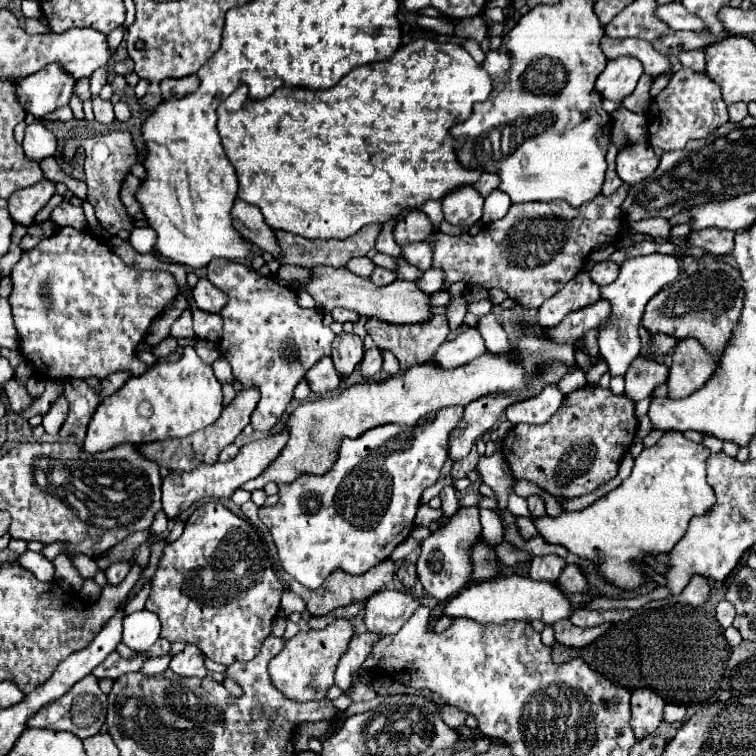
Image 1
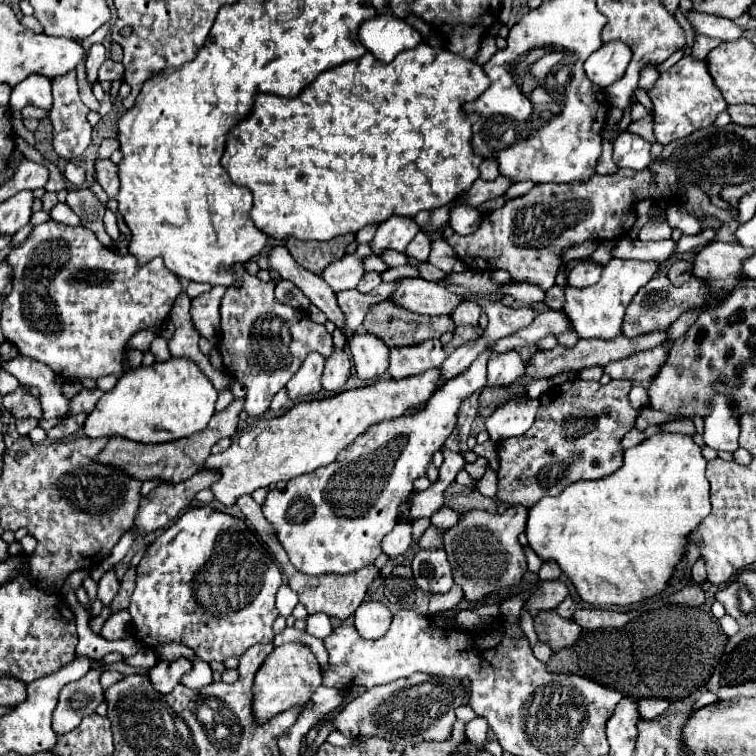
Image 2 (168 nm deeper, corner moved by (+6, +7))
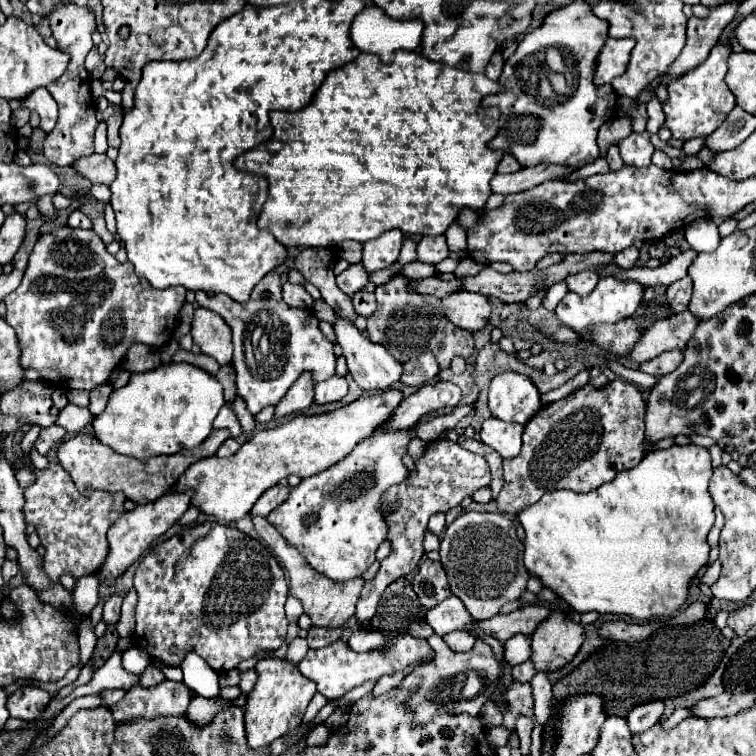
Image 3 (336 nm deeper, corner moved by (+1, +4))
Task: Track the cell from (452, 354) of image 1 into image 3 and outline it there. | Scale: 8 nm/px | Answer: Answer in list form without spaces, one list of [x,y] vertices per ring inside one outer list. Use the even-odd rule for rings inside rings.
[[[423,352],[415,360],[403,364],[401,382],[405,386],[419,388],[425,382],[431,382],[433,378],[437,378],[437,374],[439,374],[439,366],[437,366],[435,356],[431,356],[431,352]]]

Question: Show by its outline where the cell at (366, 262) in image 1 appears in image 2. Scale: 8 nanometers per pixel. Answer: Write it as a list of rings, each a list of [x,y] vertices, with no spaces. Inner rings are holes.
[[[370,255],[370,257],[364,257],[362,259],[362,263],[364,263],[364,269],[366,271],[386,271],[388,267],[384,265],[384,261],[382,259],[378,259],[378,255]]]

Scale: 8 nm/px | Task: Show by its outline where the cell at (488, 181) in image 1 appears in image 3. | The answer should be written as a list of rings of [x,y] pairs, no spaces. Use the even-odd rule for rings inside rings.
[[[505,154],[505,156],[503,156],[503,160],[499,162],[497,174],[511,174],[511,172],[517,172],[517,170],[521,170],[521,166],[519,166],[519,162],[515,160],[515,156]]]

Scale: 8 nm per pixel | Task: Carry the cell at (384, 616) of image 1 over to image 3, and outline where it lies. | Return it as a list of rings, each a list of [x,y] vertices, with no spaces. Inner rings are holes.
[[[355,630],[349,638],[349,648],[353,652],[369,652],[373,648],[379,648],[385,644],[385,636],[381,636],[381,632],[365,632],[365,630]]]

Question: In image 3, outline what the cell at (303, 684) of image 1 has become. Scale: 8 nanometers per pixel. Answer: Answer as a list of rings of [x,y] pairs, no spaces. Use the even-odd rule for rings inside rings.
[[[259,660],[255,666],[259,680],[249,694],[249,702],[245,708],[245,732],[247,732],[247,746],[249,748],[263,748],[275,742],[277,738],[285,736],[289,730],[297,728],[303,720],[307,704],[315,696],[317,688],[307,680],[299,668],[287,660]]]

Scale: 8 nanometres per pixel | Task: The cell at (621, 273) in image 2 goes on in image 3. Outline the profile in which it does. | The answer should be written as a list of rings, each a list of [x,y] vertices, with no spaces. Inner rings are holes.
[[[607,276],[607,278],[601,278],[597,282],[595,290],[589,296],[579,296],[575,292],[567,292],[565,298],[559,302],[559,306],[555,308],[555,314],[565,326],[569,326],[577,332],[583,332],[583,328],[587,328],[591,324],[619,322],[623,318],[633,316],[643,302],[643,290],[645,288],[639,282],[623,282],[623,280],[613,278],[613,276]]]

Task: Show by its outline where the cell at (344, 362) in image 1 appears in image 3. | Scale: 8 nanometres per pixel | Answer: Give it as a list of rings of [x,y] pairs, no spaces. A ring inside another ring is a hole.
[[[333,376],[331,380],[315,386],[315,404],[321,406],[321,404],[343,400],[345,394],[347,394],[347,380],[341,376]]]

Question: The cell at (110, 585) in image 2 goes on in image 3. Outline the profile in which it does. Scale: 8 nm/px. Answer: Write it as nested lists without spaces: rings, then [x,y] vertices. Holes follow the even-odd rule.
[[[111,596],[105,606],[103,606],[103,622],[109,624],[117,624],[119,622],[119,608],[121,608],[121,598],[119,596]]]

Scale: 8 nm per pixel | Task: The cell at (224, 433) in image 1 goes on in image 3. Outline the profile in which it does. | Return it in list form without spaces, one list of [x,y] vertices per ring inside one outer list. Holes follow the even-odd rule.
[[[81,430],[75,436],[71,436],[71,438],[67,438],[65,442],[59,444],[57,458],[59,458],[59,464],[71,474],[79,492],[85,492],[85,490],[123,492],[127,496],[127,500],[133,500],[135,504],[149,504],[149,502],[155,502],[157,498],[161,498],[165,492],[169,492],[171,484],[175,484],[175,480],[193,462],[197,462],[201,458],[207,458],[207,456],[215,456],[217,448],[227,438],[229,438],[227,430],[213,430],[211,436],[207,436],[207,440],[199,448],[183,450],[175,456],[157,456],[157,458],[139,462],[135,458],[119,456],[119,454],[111,452],[111,448],[107,448],[103,442],[99,442],[93,432]]]

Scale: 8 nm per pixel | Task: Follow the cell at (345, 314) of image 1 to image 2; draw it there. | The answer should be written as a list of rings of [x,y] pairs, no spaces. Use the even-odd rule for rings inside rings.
[[[380,283],[374,291],[370,293],[360,293],[356,289],[350,291],[340,291],[336,295],[336,301],[340,305],[340,311],[344,313],[346,319],[346,327],[350,331],[356,331],[360,327],[360,323],[364,321],[368,309],[378,303],[378,301],[386,301],[390,297],[394,289],[394,283]]]

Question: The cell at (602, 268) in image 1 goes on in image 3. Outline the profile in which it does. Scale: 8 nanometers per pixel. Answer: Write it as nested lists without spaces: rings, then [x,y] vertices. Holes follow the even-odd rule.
[[[585,270],[585,272],[579,272],[579,274],[571,274],[567,276],[567,286],[571,292],[577,292],[579,296],[587,296],[593,292],[595,284],[599,280],[599,274],[595,270]]]

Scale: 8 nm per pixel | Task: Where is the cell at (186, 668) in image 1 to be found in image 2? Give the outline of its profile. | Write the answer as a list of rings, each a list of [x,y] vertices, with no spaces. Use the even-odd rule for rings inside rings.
[[[180,657],[176,661],[158,661],[148,677],[154,685],[154,689],[158,689],[158,693],[170,693],[182,679],[182,675],[186,675],[192,669],[192,661],[188,661],[186,657]]]

